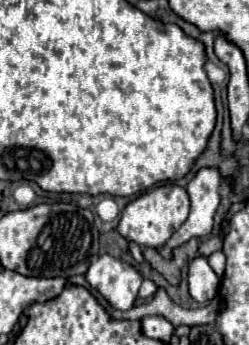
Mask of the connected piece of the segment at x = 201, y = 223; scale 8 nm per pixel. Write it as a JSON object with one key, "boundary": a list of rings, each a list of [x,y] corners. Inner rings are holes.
{"boundary":[[[200,169],[196,177],[188,183],[186,191],[190,197],[190,215],[184,221],[184,225],[166,241],[166,245],[160,249],[160,255],[164,259],[172,259],[172,251],[192,237],[204,237],[212,231],[214,213],[220,205],[218,185],[222,177],[218,169]]]}

